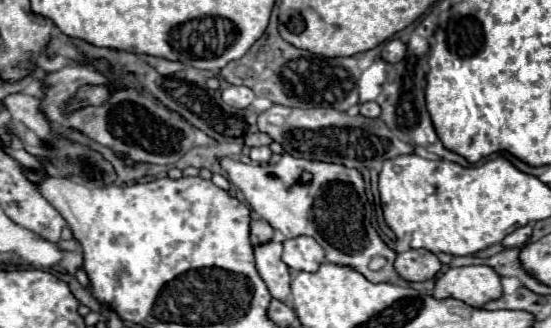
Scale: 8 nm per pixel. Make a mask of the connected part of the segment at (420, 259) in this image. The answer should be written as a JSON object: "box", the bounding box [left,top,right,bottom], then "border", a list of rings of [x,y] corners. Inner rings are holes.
{"box":[395,249,441,281],"border":[[[409,249],[405,253],[397,253],[395,271],[405,281],[427,281],[433,279],[441,269],[435,253],[427,249]]]}

